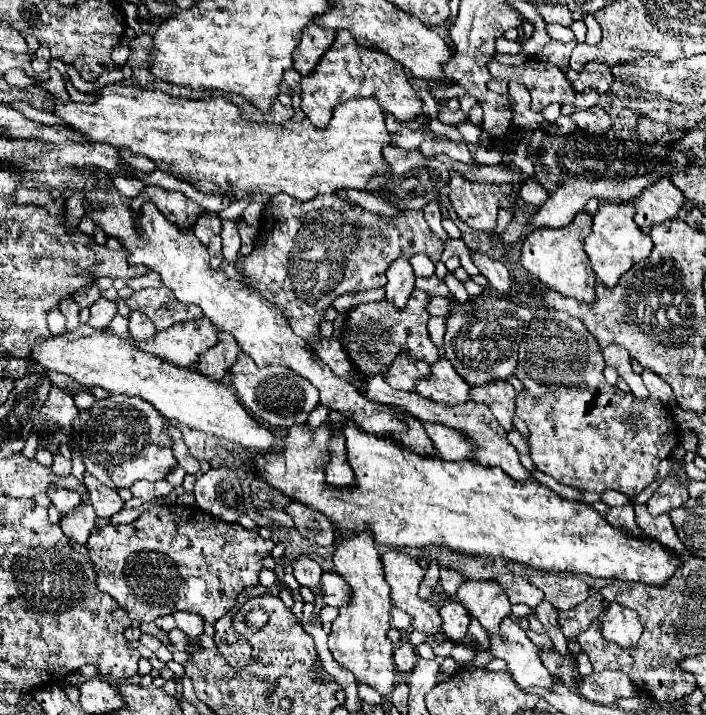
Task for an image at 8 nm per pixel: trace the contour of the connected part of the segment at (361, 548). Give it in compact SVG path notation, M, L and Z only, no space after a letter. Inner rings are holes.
M363 532L353 538L337 538L335 542L335 572L353 588L351 602L339 610L337 620L329 634L329 652L333 658L349 670L357 684L367 684L375 688L381 696L391 694L395 684L395 664L393 664L393 642L387 638L391 628L391 596L387 580L383 580L383 564L379 550L369 532Z

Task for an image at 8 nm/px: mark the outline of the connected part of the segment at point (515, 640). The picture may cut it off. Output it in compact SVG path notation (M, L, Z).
M505 618L501 622L501 630L497 634L489 634L489 638L493 656L503 656L507 670L513 674L519 688L553 688L557 678L547 672L547 666L541 660L541 650L529 640L519 622Z

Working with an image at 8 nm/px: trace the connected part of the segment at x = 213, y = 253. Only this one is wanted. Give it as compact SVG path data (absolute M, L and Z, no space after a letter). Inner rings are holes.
M215 236L209 242L209 256L211 256L211 268L221 268L223 264L223 254L221 254L221 236Z

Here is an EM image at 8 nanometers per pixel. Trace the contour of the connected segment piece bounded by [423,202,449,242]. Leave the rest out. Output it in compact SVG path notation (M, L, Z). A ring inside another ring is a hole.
M429 202L423 208L423 214L425 214L425 220L427 220L431 232L435 232L435 236L439 236L439 240L447 242L449 240L449 234L441 226L441 208L439 208L439 204L437 202Z

